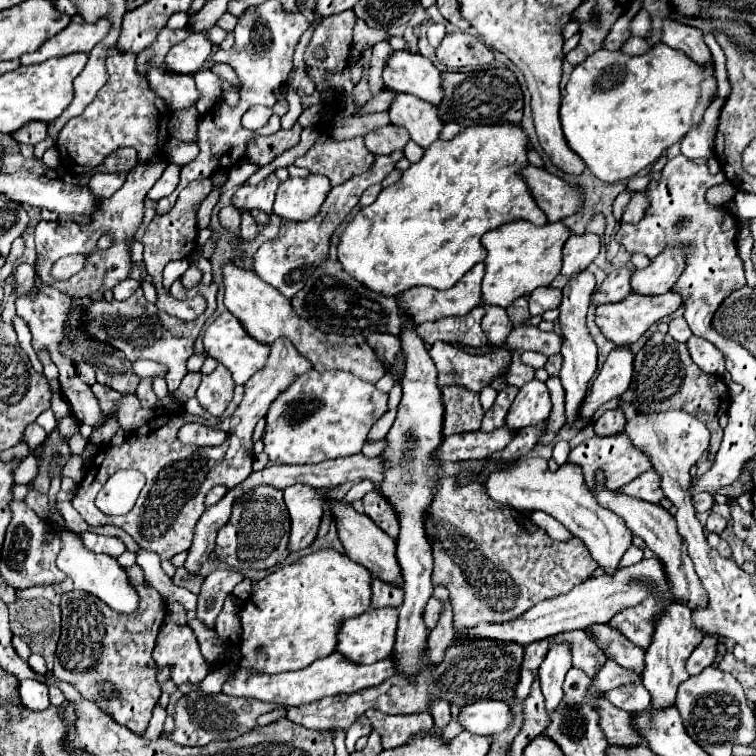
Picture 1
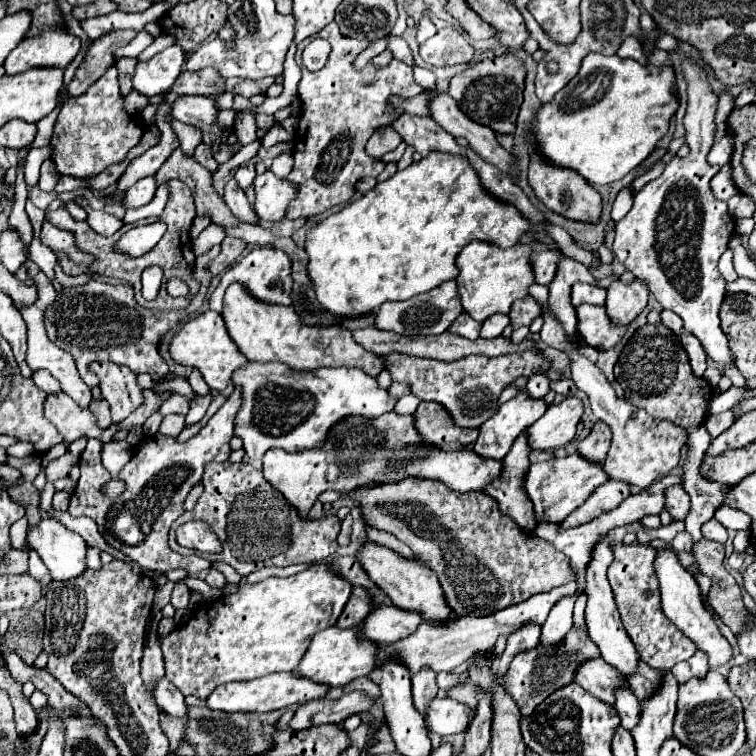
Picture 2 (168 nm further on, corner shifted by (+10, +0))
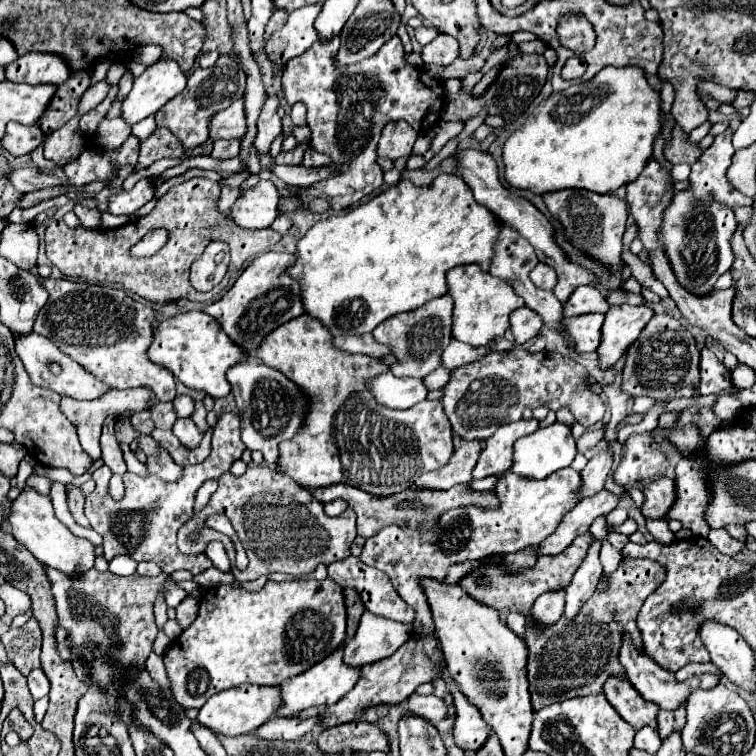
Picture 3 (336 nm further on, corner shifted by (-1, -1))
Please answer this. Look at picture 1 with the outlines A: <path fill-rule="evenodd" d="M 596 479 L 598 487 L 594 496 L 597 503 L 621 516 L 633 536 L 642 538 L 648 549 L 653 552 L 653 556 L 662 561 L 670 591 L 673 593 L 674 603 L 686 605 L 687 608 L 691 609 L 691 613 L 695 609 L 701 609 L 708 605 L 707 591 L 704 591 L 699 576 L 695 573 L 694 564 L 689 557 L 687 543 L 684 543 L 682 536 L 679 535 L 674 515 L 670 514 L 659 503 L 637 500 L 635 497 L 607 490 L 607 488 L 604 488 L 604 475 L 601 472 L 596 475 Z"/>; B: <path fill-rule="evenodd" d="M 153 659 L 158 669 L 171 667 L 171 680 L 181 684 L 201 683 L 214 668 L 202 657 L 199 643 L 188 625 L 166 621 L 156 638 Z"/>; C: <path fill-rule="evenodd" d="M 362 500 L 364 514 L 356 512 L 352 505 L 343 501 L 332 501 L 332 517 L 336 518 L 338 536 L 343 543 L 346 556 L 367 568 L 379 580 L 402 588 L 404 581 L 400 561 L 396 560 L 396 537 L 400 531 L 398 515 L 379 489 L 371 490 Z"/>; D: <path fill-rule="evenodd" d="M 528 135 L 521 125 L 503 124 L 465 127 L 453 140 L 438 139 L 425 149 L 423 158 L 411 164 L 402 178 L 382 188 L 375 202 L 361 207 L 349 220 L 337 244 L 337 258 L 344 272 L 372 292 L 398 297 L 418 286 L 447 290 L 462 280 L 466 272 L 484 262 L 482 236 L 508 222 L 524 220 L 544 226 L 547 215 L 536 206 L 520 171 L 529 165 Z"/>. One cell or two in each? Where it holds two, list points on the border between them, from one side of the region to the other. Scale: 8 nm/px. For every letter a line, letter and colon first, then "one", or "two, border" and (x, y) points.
A: one
B: one
C: two, border (364, 512), (379, 526), (395, 539)
D: one

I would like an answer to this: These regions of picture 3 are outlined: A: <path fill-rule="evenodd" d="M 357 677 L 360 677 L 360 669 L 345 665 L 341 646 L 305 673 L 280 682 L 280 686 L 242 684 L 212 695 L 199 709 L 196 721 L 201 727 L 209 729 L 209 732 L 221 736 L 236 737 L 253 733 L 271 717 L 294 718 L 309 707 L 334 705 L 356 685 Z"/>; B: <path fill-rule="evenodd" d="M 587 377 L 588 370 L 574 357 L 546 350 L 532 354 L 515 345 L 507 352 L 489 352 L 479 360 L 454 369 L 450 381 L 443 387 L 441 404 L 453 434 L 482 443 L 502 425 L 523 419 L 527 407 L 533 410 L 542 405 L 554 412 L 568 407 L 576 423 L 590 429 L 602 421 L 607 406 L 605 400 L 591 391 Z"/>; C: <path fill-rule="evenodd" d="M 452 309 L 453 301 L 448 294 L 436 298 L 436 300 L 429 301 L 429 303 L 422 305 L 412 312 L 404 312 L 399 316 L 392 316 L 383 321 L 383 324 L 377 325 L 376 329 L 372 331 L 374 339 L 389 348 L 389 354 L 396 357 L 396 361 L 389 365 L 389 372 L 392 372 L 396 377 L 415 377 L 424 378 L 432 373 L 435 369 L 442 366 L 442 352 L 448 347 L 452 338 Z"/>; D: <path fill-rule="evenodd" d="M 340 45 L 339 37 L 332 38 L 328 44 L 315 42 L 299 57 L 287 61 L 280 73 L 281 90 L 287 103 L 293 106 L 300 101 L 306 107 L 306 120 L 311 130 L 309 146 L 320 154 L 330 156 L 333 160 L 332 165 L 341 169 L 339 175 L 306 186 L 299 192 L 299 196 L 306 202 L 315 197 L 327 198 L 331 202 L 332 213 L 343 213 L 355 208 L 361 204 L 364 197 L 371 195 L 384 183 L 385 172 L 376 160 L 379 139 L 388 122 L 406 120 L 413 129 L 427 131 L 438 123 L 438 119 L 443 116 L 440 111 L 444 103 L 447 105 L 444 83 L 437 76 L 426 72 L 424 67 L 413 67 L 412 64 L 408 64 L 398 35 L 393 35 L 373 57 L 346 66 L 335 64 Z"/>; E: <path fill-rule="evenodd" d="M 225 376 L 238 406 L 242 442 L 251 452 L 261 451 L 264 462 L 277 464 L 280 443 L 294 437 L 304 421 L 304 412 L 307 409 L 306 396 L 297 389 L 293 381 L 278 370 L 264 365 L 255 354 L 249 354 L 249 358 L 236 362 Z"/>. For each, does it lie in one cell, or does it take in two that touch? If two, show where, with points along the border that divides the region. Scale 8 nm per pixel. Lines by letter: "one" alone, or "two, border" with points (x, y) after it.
A: two, border (279, 686), (280, 703), (276, 707), (276, 715)
B: one
C: one
D: one
E: one

